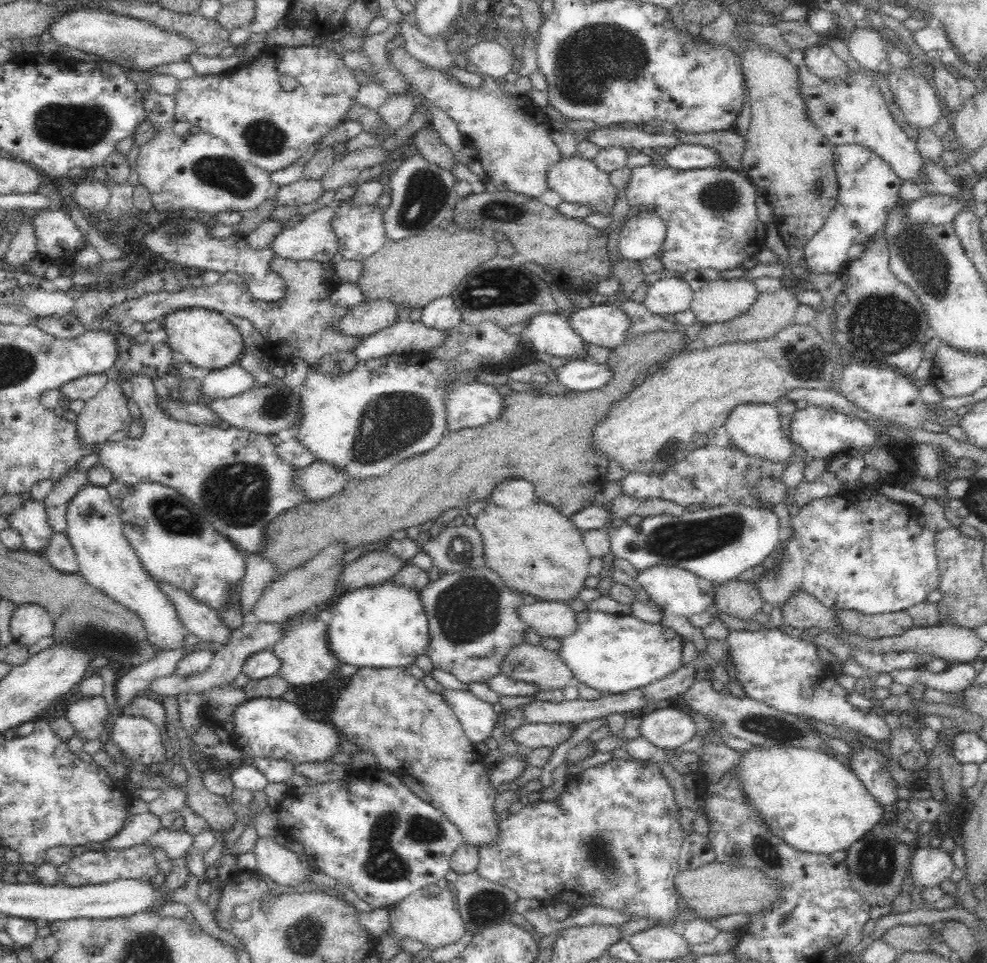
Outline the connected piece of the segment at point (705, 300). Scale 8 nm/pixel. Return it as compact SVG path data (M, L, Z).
M744 277L710 280L693 291L689 309L706 325L729 321L744 314L758 295L757 286Z

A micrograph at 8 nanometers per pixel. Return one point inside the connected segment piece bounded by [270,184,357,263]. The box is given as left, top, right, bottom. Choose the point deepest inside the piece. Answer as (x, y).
(313, 238)

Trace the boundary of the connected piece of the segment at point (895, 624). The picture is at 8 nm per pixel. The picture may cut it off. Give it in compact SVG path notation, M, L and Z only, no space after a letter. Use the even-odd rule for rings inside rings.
M840 610L836 619L846 633L858 633L870 639L902 634L914 626L912 617L905 611L869 615L856 610Z

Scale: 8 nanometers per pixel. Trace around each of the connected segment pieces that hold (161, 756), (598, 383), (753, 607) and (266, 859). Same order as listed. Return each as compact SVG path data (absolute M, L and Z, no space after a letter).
M121 714L110 728L109 740L118 745L123 755L132 763L150 765L154 762L163 762L167 757L160 729L148 718Z
M584 359L569 360L560 368L554 368L558 383L570 388L573 392L586 392L598 390L604 386L614 371L606 365Z
M750 579L729 580L728 584L716 592L714 599L717 613L729 614L746 621L755 621L754 616L762 610L762 605L758 585Z
M259 837L252 851L257 860L257 870L270 876L277 884L292 887L306 880L307 869L292 848L280 845L271 837Z

